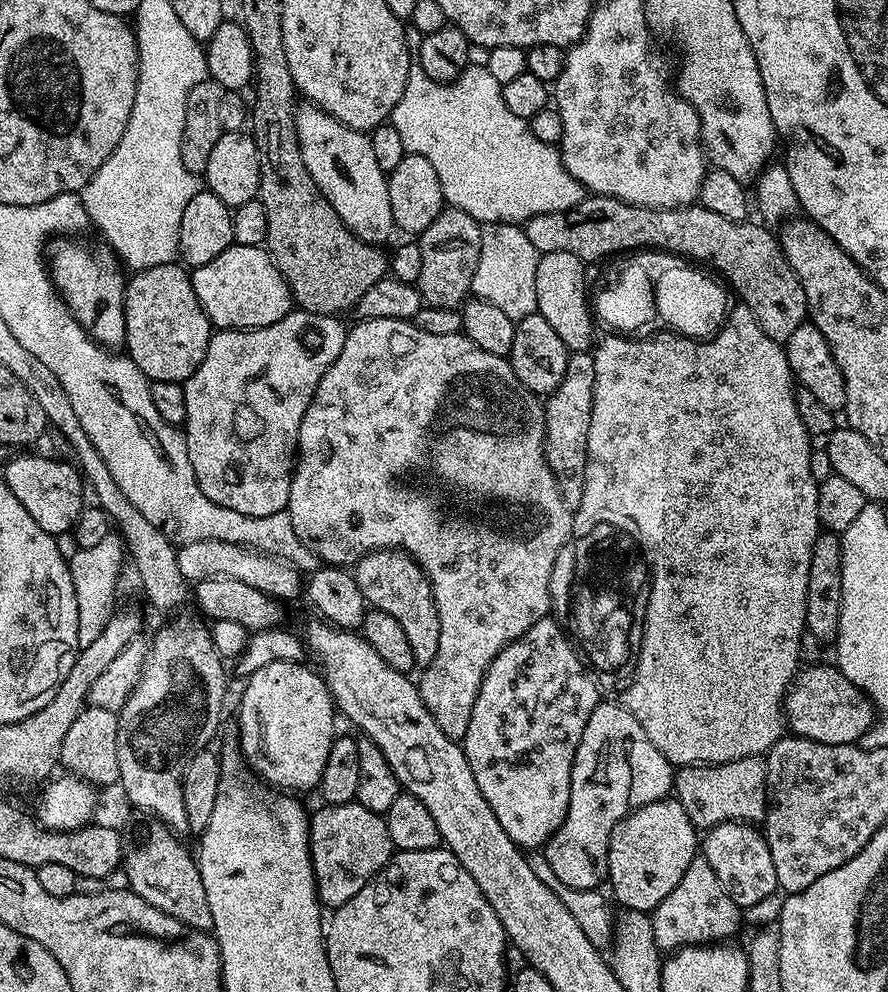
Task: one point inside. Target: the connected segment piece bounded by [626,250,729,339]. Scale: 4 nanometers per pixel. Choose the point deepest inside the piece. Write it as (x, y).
(693, 303)

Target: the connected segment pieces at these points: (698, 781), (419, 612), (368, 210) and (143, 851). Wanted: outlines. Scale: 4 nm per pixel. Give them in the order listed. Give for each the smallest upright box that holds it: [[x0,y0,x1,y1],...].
[[674,756,768,830],[354,548,440,666],[296,106,394,245],[122,818,212,932]]

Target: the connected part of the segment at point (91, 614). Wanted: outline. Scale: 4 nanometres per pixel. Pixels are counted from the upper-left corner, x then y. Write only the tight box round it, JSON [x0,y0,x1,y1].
[68,534,126,648]

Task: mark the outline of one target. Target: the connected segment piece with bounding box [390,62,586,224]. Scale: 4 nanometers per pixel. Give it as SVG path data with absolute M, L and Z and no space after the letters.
M418 62L410 66L406 90L398 106L394 106L390 123L402 137L405 153L426 158L442 182L442 194L451 207L470 214L484 224L527 222L538 214L550 214L572 208L585 199L586 190L572 177L560 161L557 145L538 142L528 128L528 121L507 108L502 98L500 83L490 75L486 66L469 66L457 80L440 84L422 70Z

